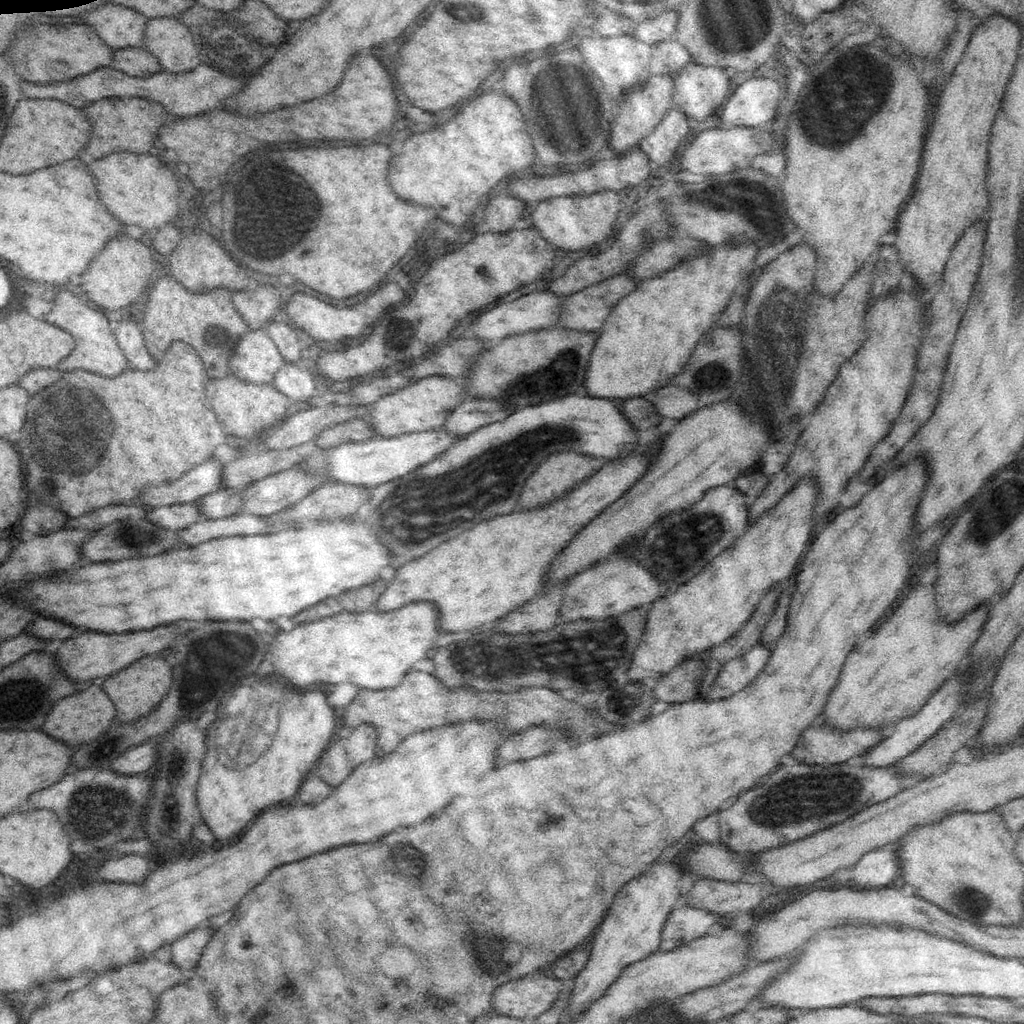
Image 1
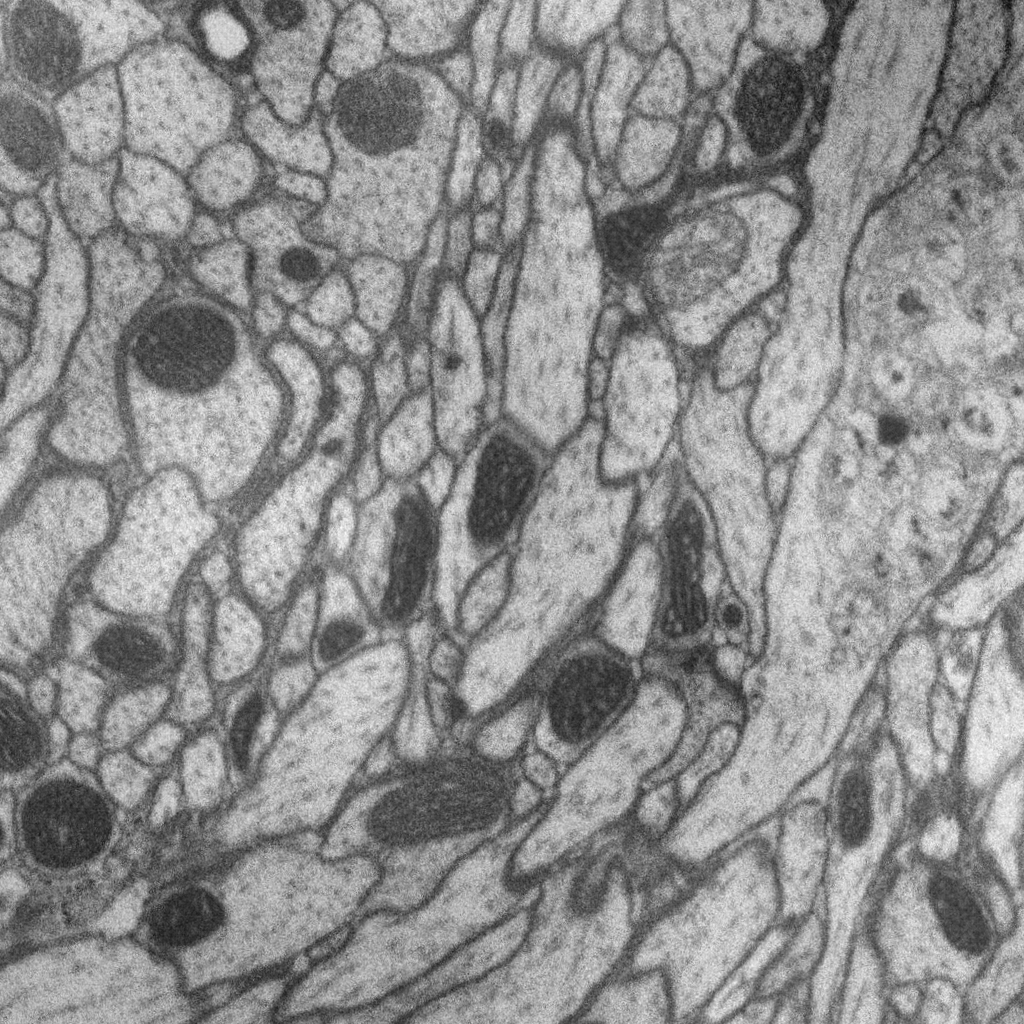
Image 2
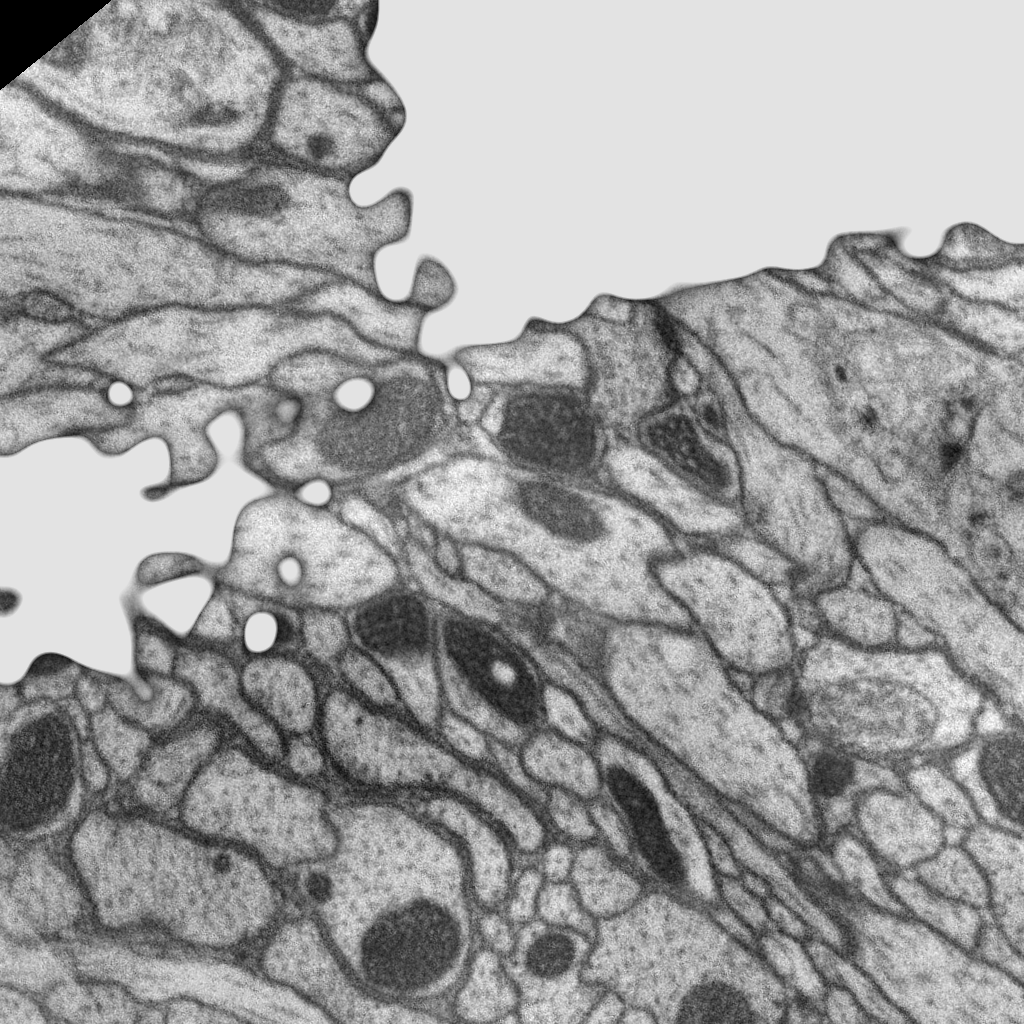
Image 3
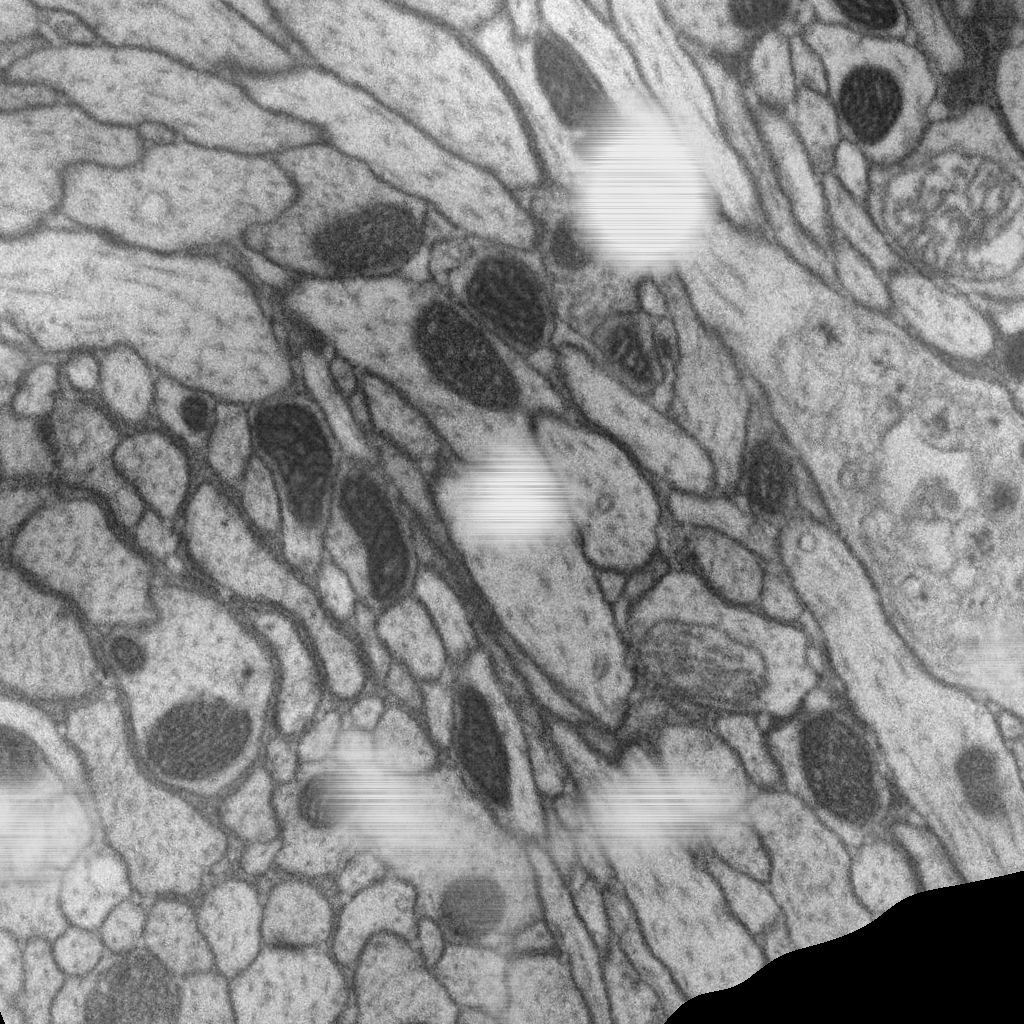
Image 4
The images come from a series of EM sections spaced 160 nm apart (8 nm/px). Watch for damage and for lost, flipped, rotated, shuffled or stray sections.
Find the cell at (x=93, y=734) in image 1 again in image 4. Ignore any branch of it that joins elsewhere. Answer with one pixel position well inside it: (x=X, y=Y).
(x=738, y=845)

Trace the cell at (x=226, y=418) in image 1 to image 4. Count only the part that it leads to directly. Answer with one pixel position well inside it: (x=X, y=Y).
(x=402, y=745)

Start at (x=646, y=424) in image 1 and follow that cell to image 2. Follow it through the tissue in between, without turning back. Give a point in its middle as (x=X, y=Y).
(x=445, y=659)

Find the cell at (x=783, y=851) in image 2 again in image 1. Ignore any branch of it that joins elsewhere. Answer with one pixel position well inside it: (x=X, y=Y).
(x=820, y=744)

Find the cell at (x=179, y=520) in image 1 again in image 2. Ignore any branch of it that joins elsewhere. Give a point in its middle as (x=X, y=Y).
(x=489, y=184)

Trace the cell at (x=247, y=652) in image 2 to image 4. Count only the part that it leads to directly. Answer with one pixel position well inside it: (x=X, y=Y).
(x=159, y=470)

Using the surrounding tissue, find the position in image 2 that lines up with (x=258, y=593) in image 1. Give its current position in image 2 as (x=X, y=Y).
(x=573, y=278)

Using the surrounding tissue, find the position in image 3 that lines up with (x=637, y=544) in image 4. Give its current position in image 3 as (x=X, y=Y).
(x=755, y=625)

